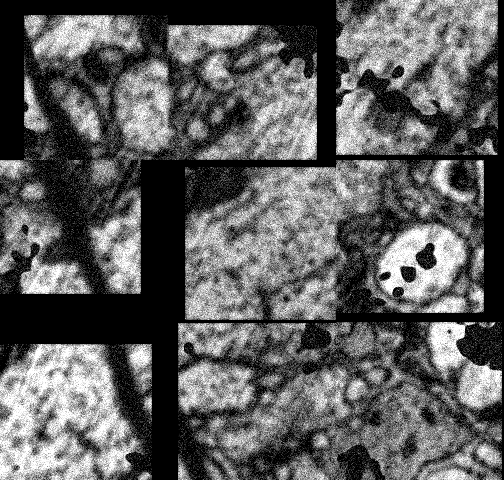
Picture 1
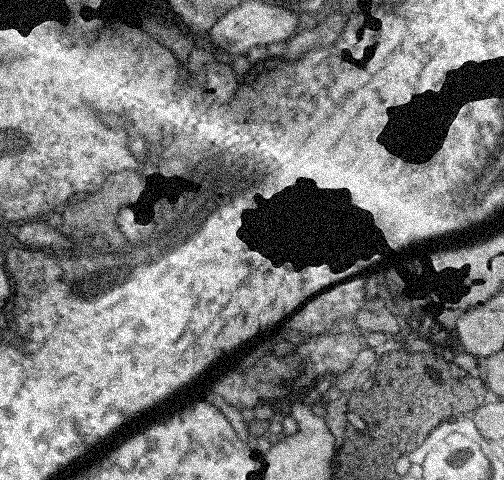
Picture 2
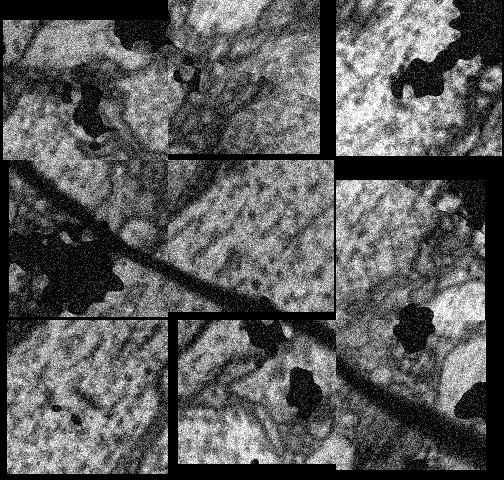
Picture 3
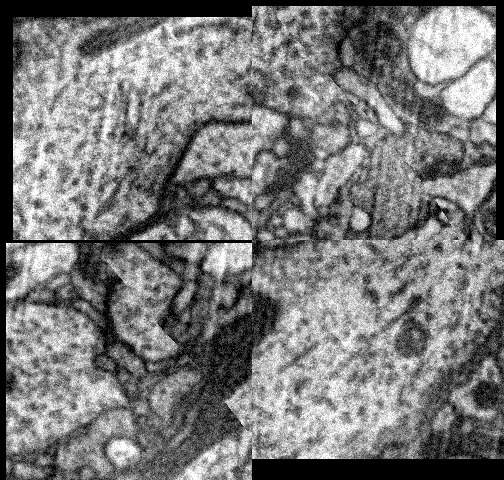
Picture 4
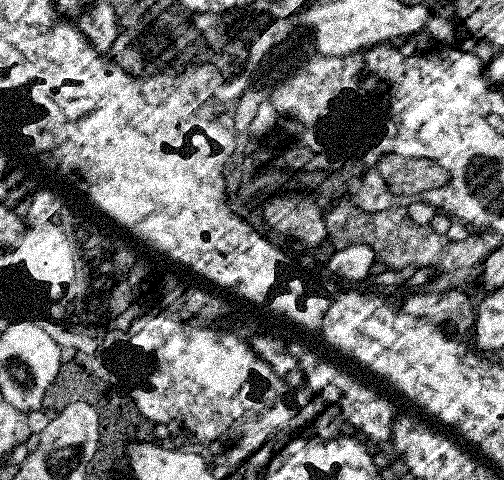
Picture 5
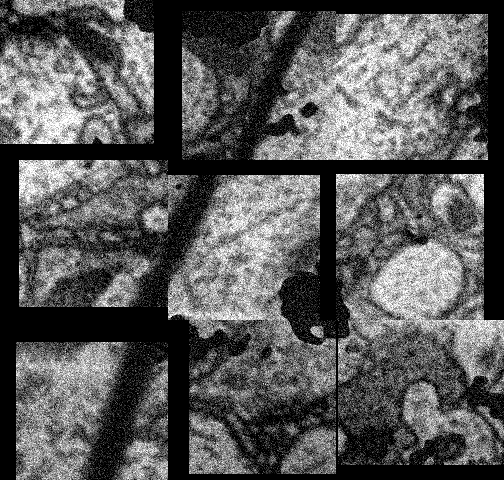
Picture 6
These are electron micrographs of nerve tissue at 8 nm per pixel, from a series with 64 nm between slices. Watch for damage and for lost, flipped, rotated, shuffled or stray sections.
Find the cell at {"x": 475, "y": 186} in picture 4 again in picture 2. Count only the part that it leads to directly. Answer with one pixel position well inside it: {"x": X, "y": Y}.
{"x": 495, "y": 421}

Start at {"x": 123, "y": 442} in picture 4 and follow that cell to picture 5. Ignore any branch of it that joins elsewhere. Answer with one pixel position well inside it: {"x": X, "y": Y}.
{"x": 352, "y": 265}

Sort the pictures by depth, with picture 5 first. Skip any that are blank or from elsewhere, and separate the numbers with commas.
5, 6, 3, 1, 2, 4

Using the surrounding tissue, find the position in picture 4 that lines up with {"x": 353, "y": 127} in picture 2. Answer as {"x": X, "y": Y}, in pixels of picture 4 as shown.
{"x": 346, "y": 318}

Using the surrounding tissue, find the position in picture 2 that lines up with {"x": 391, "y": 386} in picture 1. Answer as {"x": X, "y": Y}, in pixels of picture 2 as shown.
{"x": 401, "y": 348}

